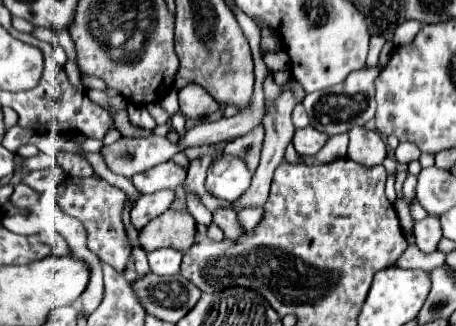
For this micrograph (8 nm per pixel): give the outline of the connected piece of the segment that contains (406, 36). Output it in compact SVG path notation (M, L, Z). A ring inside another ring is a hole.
M406 20L406 22L402 22L398 28L396 28L396 32L394 32L394 44L396 46L402 46L402 44L410 44L414 38L416 38L416 34L418 34L418 30L422 28L422 24L420 22L416 22L416 20Z

